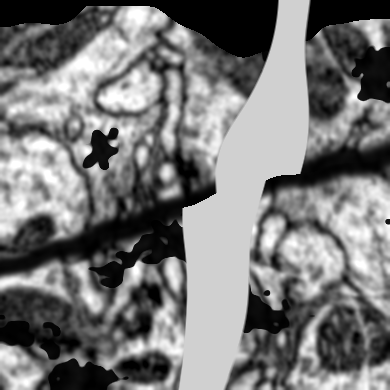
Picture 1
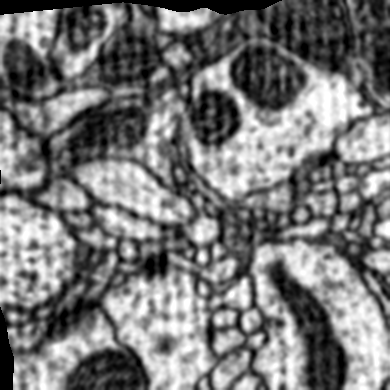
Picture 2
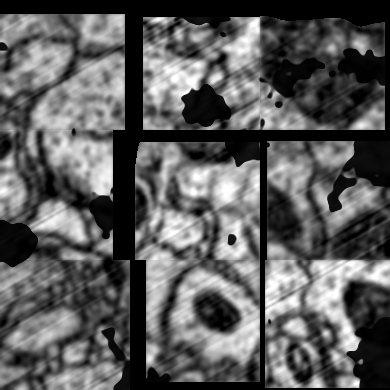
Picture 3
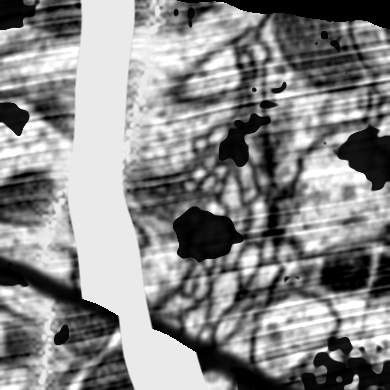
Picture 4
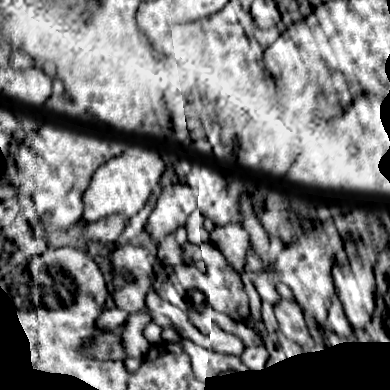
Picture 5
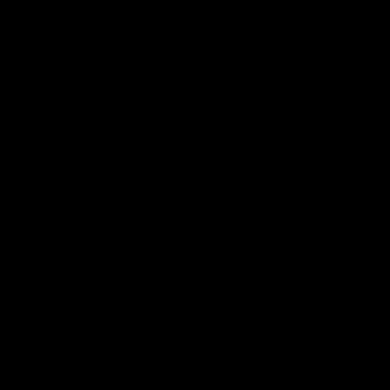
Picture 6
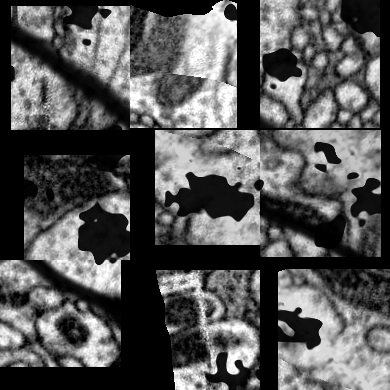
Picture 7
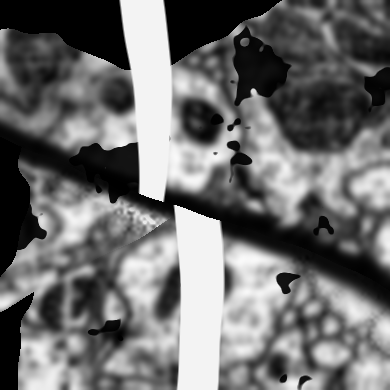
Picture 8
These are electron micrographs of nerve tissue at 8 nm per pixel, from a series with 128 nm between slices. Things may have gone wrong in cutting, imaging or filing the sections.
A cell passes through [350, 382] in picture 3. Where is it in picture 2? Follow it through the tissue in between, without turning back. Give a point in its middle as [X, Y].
[243, 389]

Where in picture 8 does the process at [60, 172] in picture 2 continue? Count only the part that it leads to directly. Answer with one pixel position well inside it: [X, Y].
[301, 137]

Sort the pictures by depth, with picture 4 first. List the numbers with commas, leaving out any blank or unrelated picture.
4, 1, 5, 7, 3, 8, 2

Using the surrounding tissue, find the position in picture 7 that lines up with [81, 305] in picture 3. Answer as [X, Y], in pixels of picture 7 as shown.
[327, 71]

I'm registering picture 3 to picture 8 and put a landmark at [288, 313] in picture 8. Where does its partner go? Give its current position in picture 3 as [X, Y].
[305, 323]

